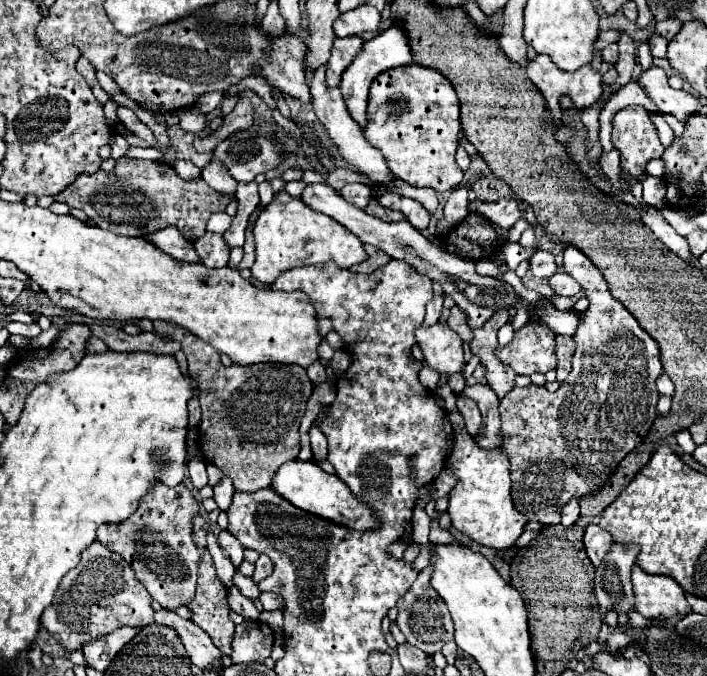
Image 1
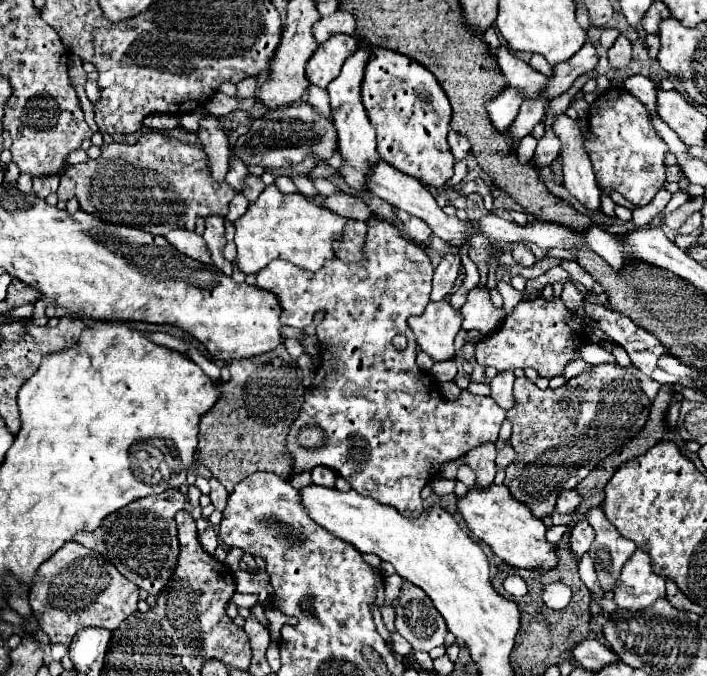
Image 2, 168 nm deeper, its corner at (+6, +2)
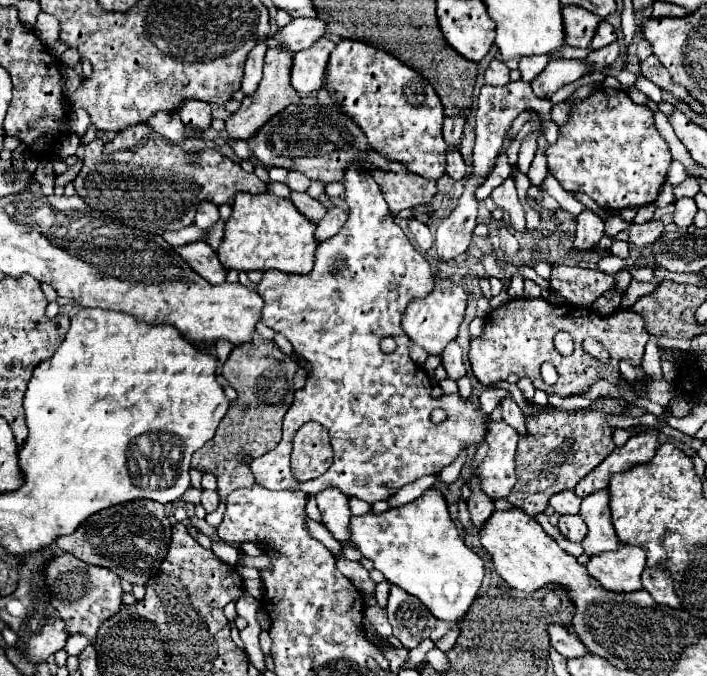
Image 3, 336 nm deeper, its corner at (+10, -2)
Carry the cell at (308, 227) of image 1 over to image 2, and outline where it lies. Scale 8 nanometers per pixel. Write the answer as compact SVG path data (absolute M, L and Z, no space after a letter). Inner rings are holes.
M275 184L267 186L257 202L251 202L245 216L235 222L235 264L245 274L261 272L271 260L283 258L305 270L319 270L325 262L335 258L335 242L343 238L343 226L347 220L335 212L315 204L313 200L297 194L283 194Z

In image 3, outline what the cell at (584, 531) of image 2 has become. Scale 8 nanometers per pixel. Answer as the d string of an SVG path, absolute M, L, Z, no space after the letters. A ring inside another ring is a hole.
M565 514L565 516L561 516L559 522L557 522L557 526L559 526L561 534L565 538L569 538L571 542L581 542L585 538L585 532L587 532L585 522L581 520L579 514L573 514L573 516Z

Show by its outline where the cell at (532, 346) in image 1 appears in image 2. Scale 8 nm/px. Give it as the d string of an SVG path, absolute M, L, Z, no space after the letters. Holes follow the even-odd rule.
M543 296L521 300L515 310L503 320L501 328L477 344L475 360L481 366L493 366L499 372L505 372L509 368L535 368L539 376L545 378L561 376L565 364L571 360L571 356L575 356L575 332L569 330L569 326L565 324L567 314L569 310L559 298L555 298L553 302L547 302Z

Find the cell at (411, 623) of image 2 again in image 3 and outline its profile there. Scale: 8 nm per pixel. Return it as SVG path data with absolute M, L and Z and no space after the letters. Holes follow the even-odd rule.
M391 586L385 610L393 626L393 636L409 650L413 650L423 638L429 638L429 632L437 622L437 618L415 596L409 596L397 586Z

